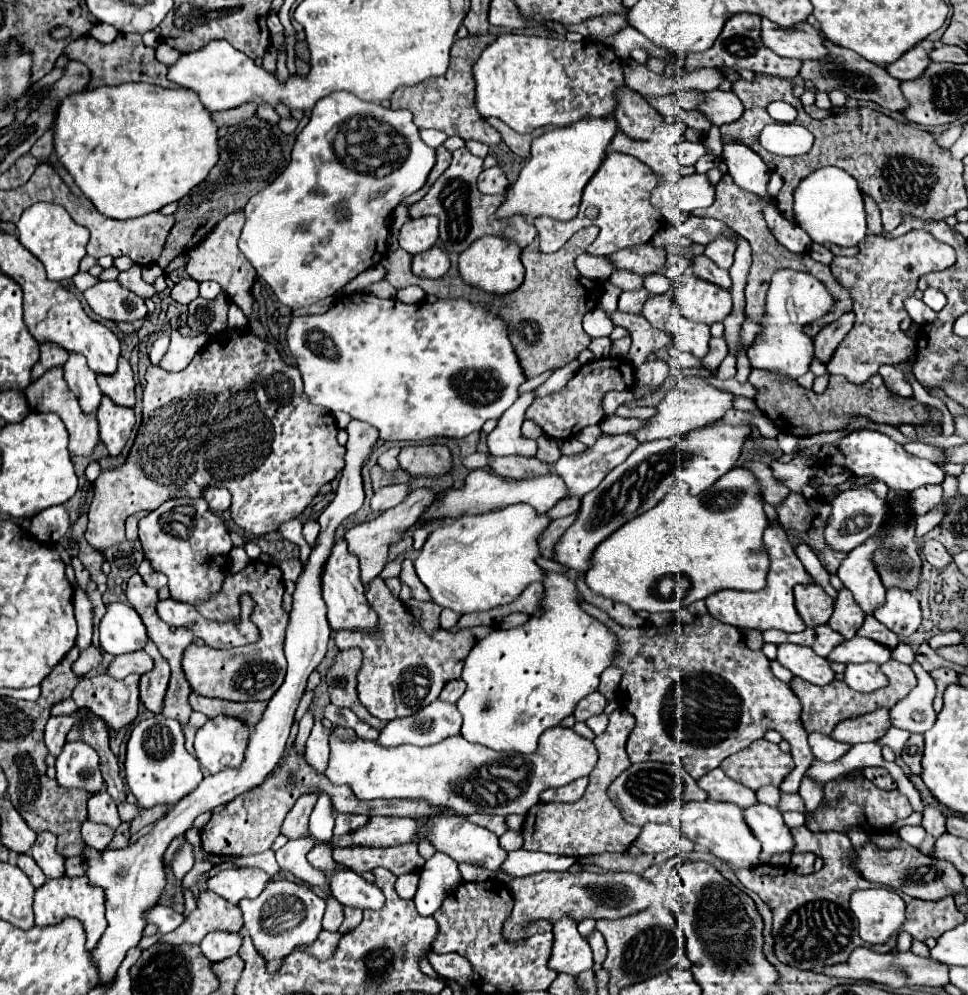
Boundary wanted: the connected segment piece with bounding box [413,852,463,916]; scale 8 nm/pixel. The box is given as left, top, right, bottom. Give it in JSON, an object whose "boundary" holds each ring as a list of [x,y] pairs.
{"boundary":[[[437,852],[419,872],[419,888],[413,898],[417,910],[423,916],[433,916],[447,894],[451,894],[451,890],[455,890],[461,882],[463,878],[457,870],[457,862],[447,854]]]}

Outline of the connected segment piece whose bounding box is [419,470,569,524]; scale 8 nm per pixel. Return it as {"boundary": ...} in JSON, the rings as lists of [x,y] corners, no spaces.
{"boundary":[[[473,470],[465,478],[465,484],[461,488],[451,488],[447,490],[437,502],[427,506],[423,510],[423,516],[419,516],[421,524],[427,524],[431,520],[441,520],[441,518],[457,518],[459,514],[485,514],[487,510],[499,510],[503,506],[511,504],[529,504],[535,508],[537,514],[549,512],[559,500],[567,498],[567,486],[559,474],[541,474],[535,478],[525,478],[525,480],[503,480],[497,474],[491,474],[487,470]]]}

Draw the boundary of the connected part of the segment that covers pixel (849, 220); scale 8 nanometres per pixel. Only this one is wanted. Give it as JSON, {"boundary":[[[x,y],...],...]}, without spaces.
{"boundary":[[[835,166],[819,168],[809,174],[793,192],[793,212],[795,222],[811,236],[817,244],[837,244],[837,246],[857,246],[867,236],[863,194],[845,170]]]}

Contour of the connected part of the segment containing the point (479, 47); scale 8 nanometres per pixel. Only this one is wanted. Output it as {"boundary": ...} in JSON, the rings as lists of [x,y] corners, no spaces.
{"boundary":[[[467,36],[453,44],[451,64],[447,74],[439,78],[427,78],[419,86],[403,86],[391,96],[391,108],[411,110],[413,122],[419,130],[435,128],[447,136],[461,136],[463,140],[479,140],[483,144],[499,144],[501,134],[475,110],[475,80],[471,78],[471,66],[479,60],[479,54],[495,40],[495,36]]]}

